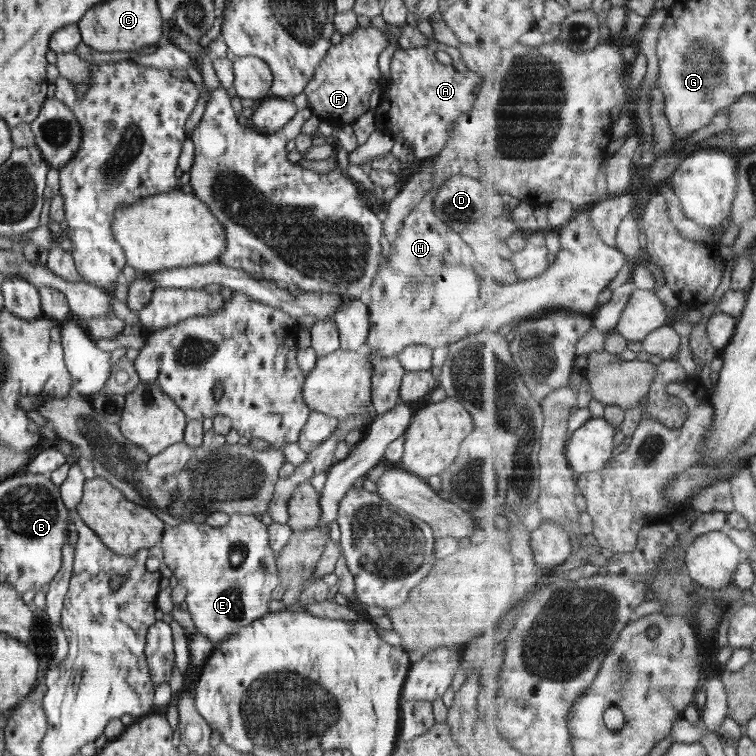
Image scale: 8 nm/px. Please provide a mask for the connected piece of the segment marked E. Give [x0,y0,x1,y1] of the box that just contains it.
[161,512,281,645]

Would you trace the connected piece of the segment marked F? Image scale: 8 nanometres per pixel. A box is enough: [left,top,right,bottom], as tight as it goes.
[305,23,402,128]

